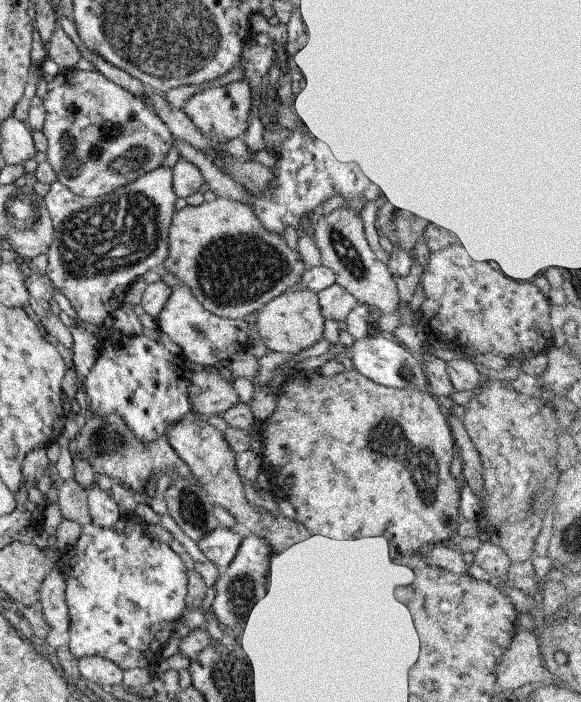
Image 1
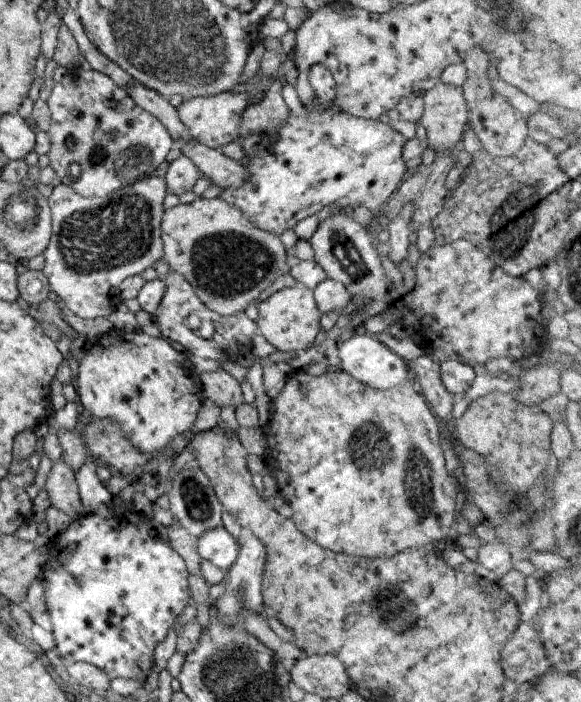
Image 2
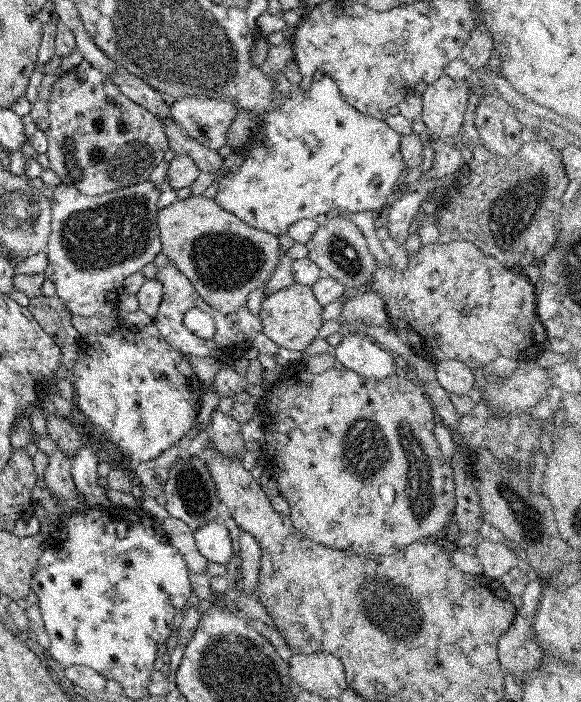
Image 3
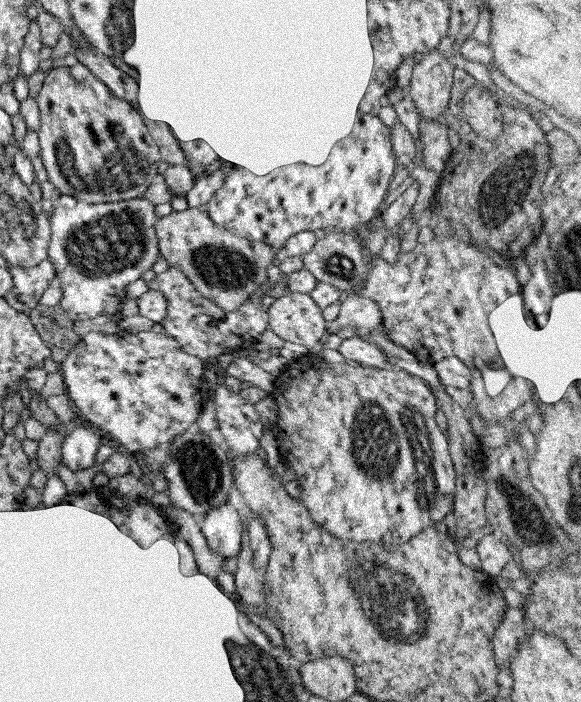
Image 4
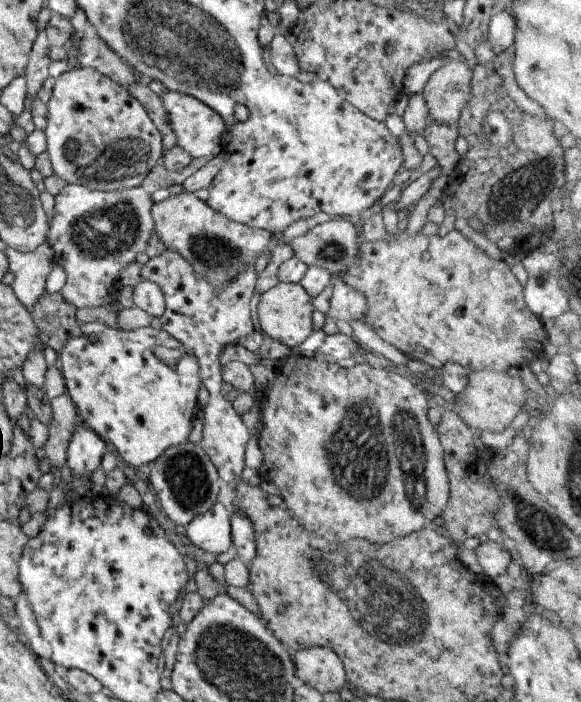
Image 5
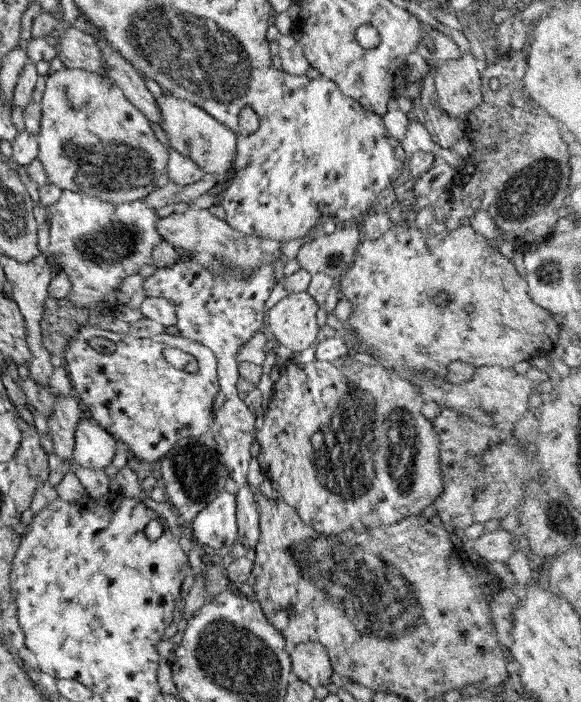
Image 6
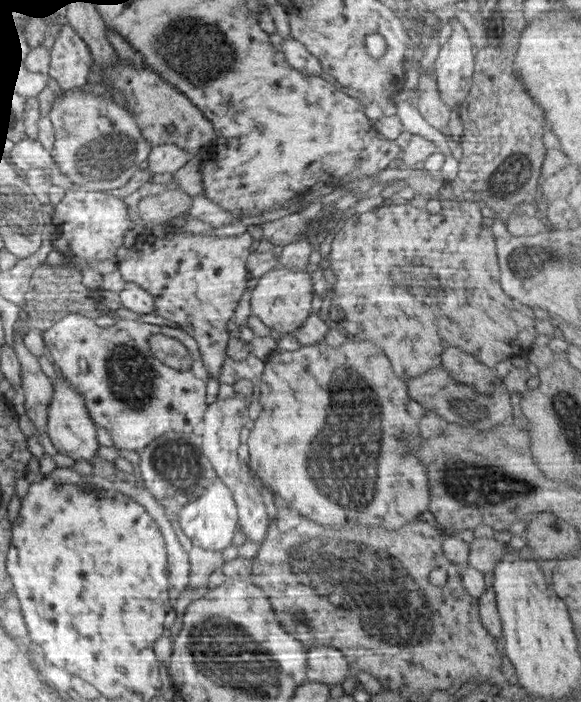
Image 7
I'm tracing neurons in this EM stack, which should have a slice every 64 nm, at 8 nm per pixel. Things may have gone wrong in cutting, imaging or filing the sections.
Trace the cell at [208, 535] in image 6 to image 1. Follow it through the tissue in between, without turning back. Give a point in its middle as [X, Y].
[218, 548]

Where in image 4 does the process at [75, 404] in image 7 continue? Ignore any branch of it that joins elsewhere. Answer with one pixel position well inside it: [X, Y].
[78, 447]

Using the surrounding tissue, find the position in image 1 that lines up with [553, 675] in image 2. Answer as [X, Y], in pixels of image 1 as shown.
[545, 676]

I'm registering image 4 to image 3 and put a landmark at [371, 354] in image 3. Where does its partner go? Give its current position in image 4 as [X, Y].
[378, 354]

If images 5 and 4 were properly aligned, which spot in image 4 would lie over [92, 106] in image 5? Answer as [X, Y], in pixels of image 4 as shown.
[83, 106]

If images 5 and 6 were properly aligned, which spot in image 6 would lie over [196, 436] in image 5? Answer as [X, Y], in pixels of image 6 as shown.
[210, 432]

